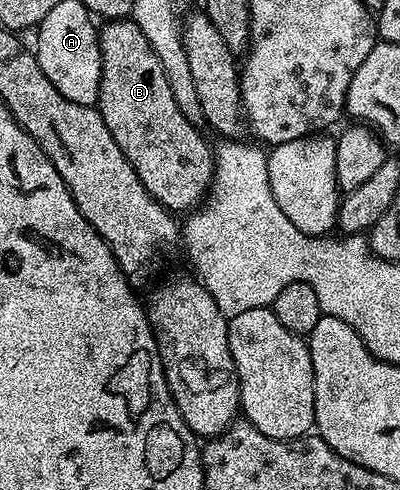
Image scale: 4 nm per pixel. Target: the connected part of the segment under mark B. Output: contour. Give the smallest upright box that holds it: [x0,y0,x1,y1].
[95,18,213,213]

